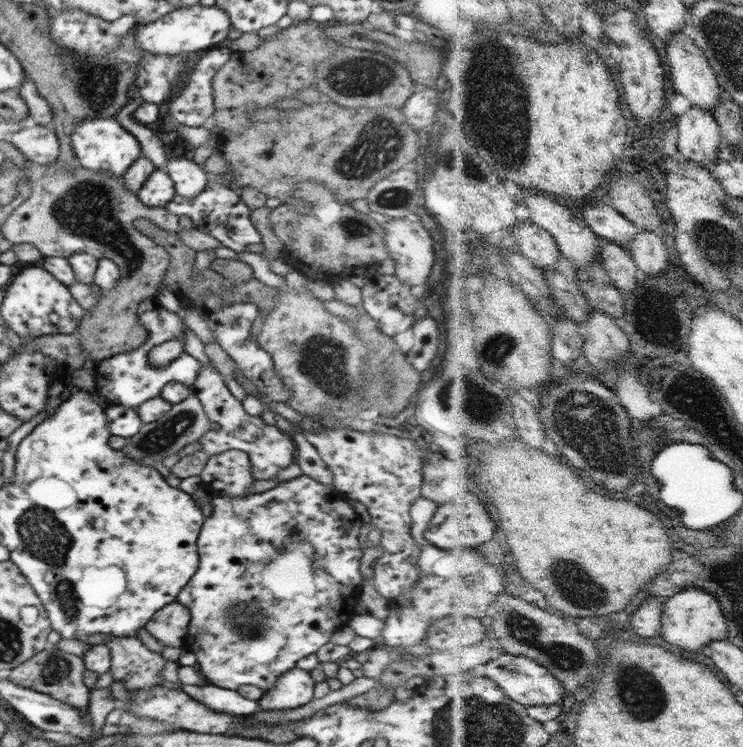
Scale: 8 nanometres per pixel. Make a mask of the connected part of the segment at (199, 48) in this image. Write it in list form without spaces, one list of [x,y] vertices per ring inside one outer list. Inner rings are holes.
[[[202,4],[191,7],[178,7],[156,21],[138,23],[134,26],[136,31],[136,46],[144,51],[153,53],[178,55],[192,53],[196,55],[205,52],[214,45],[228,38],[232,27],[229,16],[221,9]]]

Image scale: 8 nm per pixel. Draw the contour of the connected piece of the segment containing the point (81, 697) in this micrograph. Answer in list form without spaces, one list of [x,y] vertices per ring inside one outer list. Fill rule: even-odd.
[[[49,646],[47,649],[38,652],[30,660],[11,668],[7,680],[17,686],[34,690],[78,707],[82,717],[84,717],[84,721],[88,721],[88,718],[86,718],[88,713],[84,714],[84,711],[88,712],[91,689],[83,682],[83,673],[86,670],[83,658],[74,656],[74,654],[68,654],[68,652],[62,652],[55,646]]]

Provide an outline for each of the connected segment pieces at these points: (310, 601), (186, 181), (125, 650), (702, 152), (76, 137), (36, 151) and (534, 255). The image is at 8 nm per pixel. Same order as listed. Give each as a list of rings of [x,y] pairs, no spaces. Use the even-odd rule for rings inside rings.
[[[300,475],[286,483],[261,493],[250,494],[246,498],[230,498],[230,496],[213,496],[211,499],[212,514],[205,517],[204,524],[197,538],[197,551],[199,554],[199,566],[194,576],[188,580],[186,586],[176,596],[178,603],[186,606],[191,613],[189,632],[185,639],[185,647],[188,652],[196,656],[196,668],[199,674],[205,677],[208,684],[238,691],[240,685],[255,685],[263,694],[272,691],[280,676],[293,670],[302,658],[315,654],[322,646],[329,643],[334,633],[349,626],[352,618],[358,614],[361,603],[362,573],[360,562],[363,549],[358,543],[358,532],[363,525],[357,516],[356,520],[344,520],[340,514],[330,510],[326,504],[330,500],[330,494],[334,491],[332,486],[324,486],[318,480],[308,475]],[[270,562],[276,564],[278,574],[270,574]]]
[[[190,155],[172,156],[164,164],[164,170],[175,185],[175,193],[185,198],[194,198],[210,181],[202,166],[193,162]]]
[[[112,637],[104,643],[111,653],[113,680],[122,682],[125,692],[150,691],[153,687],[174,689],[174,683],[162,679],[166,660],[148,650],[136,637]]]
[[[700,106],[692,107],[678,118],[679,154],[704,169],[718,166],[723,130],[715,113]]]
[[[114,116],[82,119],[75,126],[70,143],[71,150],[81,166],[93,172],[110,172],[118,177],[123,177],[126,170],[133,166],[142,154],[138,140],[128,130],[124,130]]]
[[[46,125],[28,126],[10,136],[9,141],[38,167],[55,163],[61,152],[57,134]]]
[[[534,221],[525,223],[524,226],[517,225],[512,240],[519,245],[533,264],[544,268],[545,271],[560,262],[562,252],[556,237]]]

